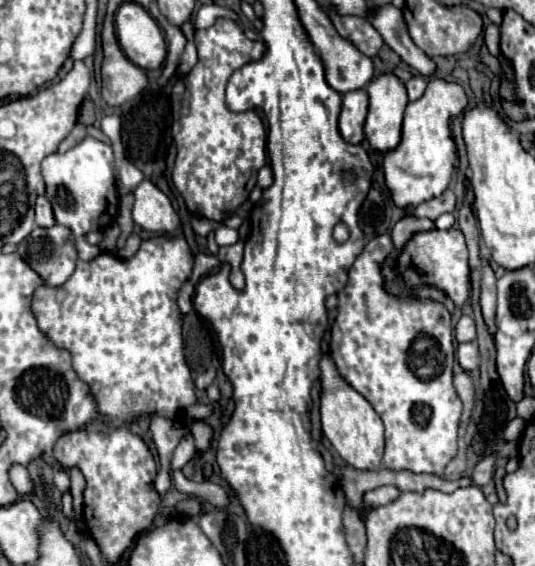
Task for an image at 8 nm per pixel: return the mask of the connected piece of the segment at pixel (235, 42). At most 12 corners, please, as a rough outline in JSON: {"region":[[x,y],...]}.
{"region":[[231,18],[197,30],[171,178],[193,214],[223,220],[267,162],[255,110],[225,86],[261,60]]}

